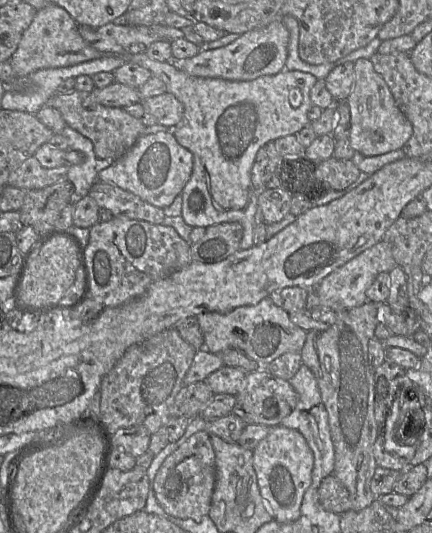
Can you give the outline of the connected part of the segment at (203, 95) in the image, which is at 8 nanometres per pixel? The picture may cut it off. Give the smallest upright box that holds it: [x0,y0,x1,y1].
[118,53,318,249]

